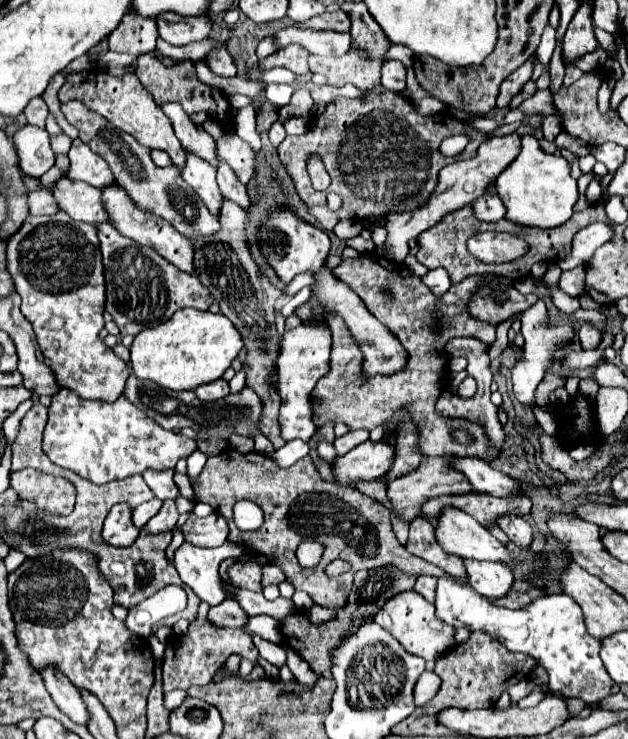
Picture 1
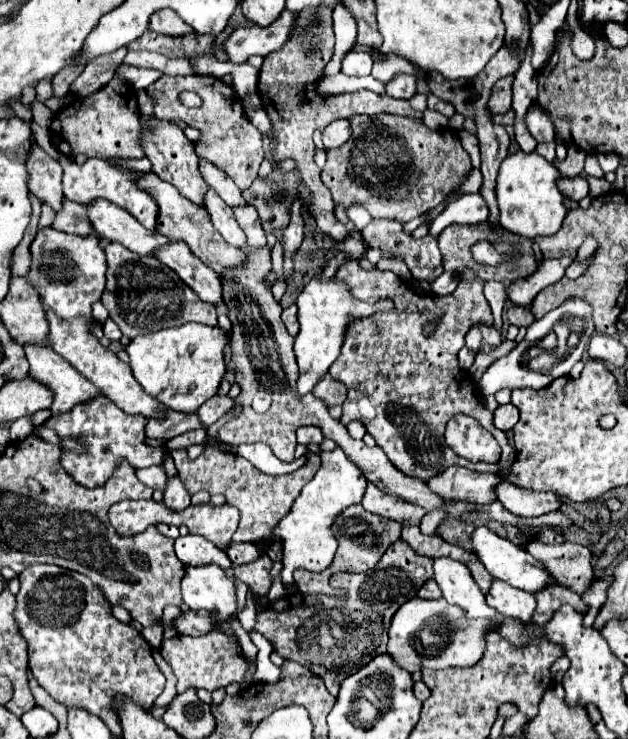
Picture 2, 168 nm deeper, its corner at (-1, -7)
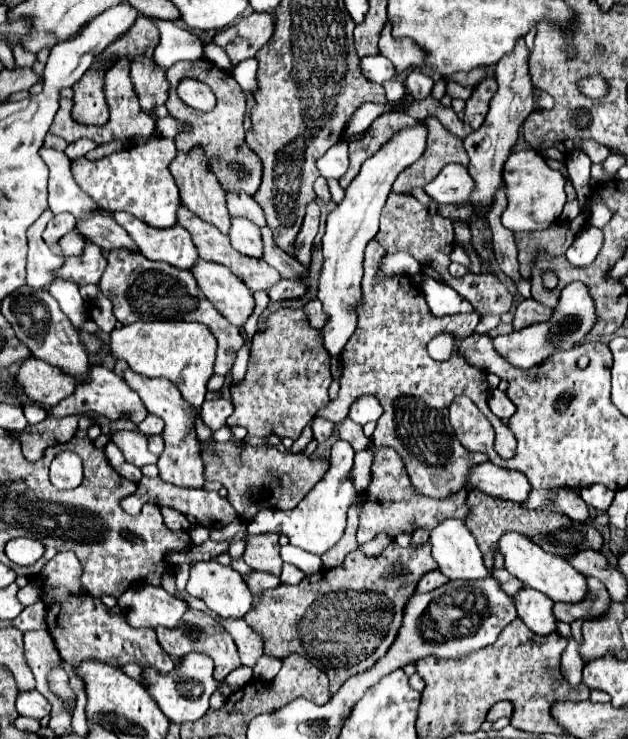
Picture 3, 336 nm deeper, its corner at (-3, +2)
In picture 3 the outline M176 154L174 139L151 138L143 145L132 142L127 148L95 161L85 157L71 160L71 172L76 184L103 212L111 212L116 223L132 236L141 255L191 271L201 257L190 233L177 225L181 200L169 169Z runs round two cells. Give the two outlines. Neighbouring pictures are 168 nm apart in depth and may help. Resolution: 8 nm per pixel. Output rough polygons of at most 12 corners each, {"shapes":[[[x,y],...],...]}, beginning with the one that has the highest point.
{"shapes":[[[174,139],[71,160],[103,212],[178,224]],[[126,212],[113,218],[141,255],[191,271],[201,259],[180,225],[156,229]]]}

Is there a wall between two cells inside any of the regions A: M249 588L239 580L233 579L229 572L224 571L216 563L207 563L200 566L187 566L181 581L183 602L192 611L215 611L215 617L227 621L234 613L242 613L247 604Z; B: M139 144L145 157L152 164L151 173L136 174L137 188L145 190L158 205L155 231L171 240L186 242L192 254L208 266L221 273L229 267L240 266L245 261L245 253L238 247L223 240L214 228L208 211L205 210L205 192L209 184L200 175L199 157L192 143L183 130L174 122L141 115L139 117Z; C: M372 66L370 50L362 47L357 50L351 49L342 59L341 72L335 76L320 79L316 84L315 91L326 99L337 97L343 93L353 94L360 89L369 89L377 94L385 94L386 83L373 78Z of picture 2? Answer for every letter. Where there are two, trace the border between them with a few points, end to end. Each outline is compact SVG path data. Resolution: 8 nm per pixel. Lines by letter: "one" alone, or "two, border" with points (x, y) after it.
A: two, border (235, 580), (233, 583), (237, 612)
B: two, border (152, 172), (171, 183), (186, 198), (203, 206)
C: two, border (341, 73), (354, 76), (370, 74)

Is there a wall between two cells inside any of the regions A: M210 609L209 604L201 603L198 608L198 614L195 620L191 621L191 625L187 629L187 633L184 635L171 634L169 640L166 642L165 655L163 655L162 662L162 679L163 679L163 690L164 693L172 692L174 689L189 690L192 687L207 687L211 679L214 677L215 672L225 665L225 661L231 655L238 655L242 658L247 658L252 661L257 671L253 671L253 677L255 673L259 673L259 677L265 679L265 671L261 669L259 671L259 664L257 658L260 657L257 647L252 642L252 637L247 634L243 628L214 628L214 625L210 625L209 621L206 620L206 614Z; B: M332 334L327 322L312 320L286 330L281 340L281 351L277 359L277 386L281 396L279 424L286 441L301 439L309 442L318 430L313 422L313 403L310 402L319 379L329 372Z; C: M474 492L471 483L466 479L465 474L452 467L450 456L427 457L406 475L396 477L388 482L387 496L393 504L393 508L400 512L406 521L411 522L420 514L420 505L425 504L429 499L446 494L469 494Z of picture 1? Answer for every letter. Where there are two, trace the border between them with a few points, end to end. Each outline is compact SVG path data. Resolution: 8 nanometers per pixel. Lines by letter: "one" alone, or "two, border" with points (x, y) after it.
A: one
B: one
C: one

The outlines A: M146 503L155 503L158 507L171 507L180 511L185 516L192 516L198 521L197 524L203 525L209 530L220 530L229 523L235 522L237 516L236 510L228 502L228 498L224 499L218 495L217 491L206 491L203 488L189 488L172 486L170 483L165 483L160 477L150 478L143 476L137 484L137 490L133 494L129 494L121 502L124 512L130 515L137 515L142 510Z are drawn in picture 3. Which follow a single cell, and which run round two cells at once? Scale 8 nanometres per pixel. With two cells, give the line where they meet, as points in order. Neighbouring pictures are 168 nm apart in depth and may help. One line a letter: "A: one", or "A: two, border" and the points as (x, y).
A: one

